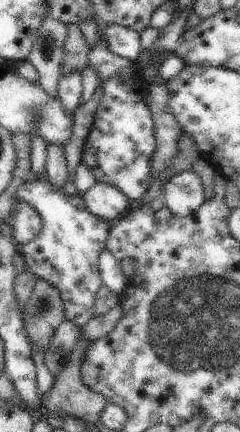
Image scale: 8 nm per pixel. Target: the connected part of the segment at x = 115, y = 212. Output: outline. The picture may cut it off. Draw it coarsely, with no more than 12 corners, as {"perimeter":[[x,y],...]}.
{"perimeter":[[96,183],[80,195],[89,212],[112,223],[130,210],[129,198]]}

